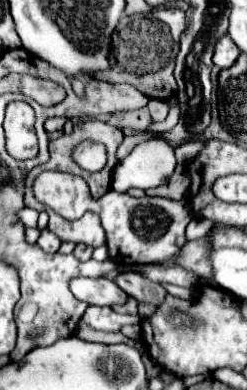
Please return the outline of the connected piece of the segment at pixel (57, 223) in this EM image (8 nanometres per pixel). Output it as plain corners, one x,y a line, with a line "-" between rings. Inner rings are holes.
50,213
48,229
62,241
74,241
92,247
104,245
104,229
98,215
82,215
78,221
64,221
60,215

